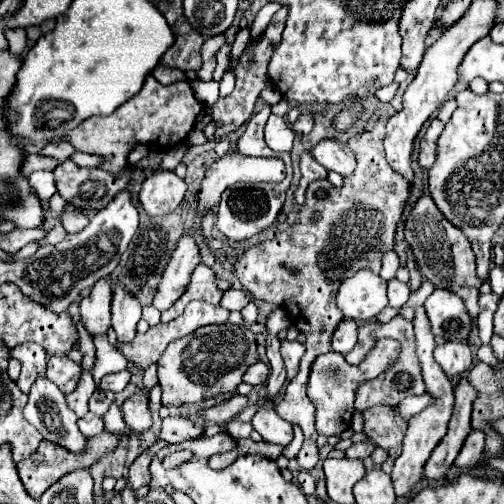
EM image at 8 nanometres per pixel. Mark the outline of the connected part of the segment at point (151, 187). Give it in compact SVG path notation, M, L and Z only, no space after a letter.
M172 171L154 173L144 179L140 189L140 203L152 217L172 213L184 199L186 183Z

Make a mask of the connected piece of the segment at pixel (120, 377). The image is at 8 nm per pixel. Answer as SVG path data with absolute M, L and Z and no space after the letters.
M124 369L124 371L118 371L118 373L112 373L112 375L106 375L100 383L102 389L108 389L112 393L120 393L130 381L130 373Z

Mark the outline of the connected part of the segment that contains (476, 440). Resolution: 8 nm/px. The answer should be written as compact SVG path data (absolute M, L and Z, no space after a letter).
M472 429L472 433L466 437L464 441L464 447L462 451L458 453L456 457L456 465L460 467L468 467L468 465L476 465L478 459L480 459L480 453L484 451L484 431L478 431L478 429Z

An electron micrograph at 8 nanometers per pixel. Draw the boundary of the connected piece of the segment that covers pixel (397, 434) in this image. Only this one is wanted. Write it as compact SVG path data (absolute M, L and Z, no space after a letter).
M376 405L364 411L364 433L382 449L396 459L402 451L402 439L406 433L406 423L402 421L398 409Z

